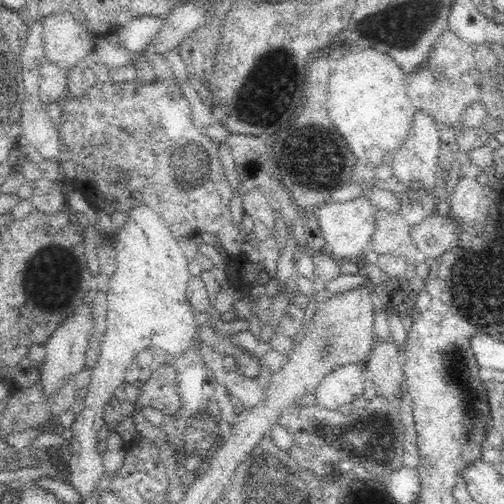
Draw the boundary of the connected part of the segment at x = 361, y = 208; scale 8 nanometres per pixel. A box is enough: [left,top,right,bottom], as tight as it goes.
[316,197,376,261]

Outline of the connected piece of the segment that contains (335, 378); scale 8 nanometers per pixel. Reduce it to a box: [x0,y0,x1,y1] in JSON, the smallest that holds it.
[313,365,364,410]

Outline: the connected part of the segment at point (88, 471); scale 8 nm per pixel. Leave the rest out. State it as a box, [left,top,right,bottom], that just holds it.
[68,202,200,501]

